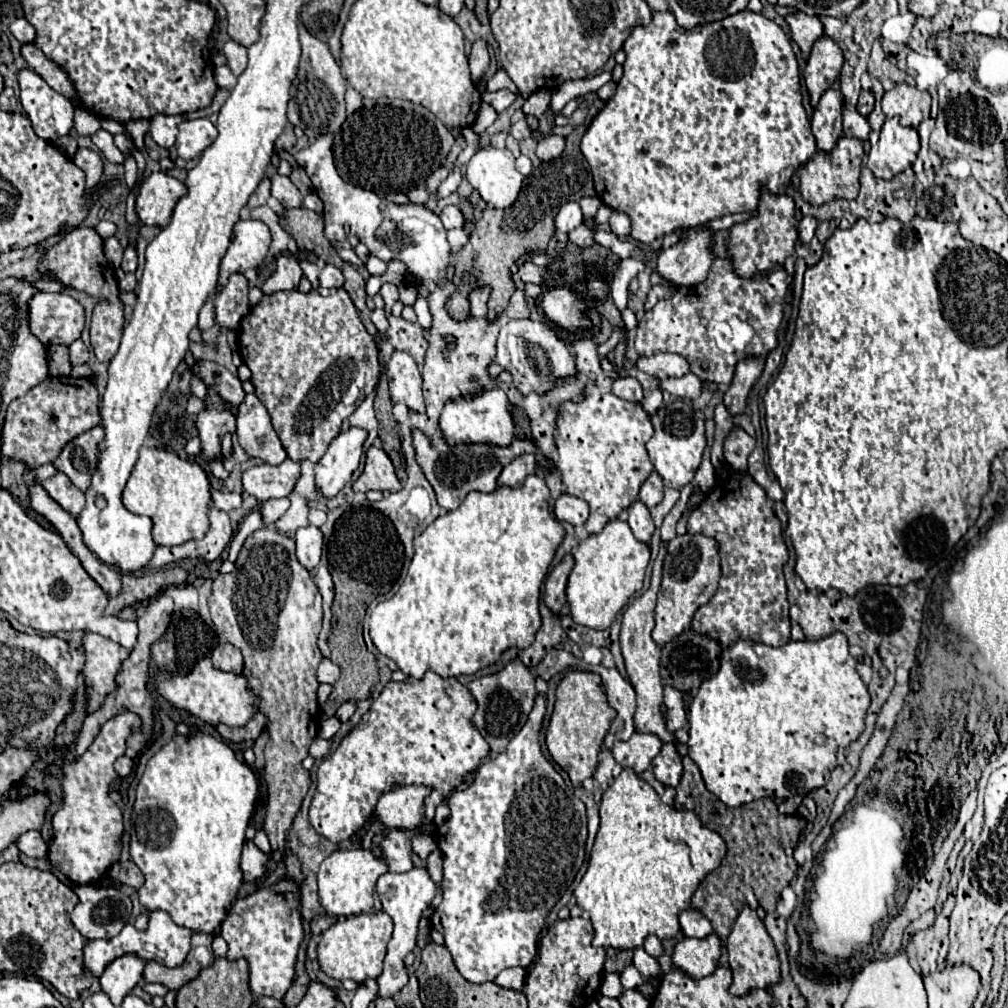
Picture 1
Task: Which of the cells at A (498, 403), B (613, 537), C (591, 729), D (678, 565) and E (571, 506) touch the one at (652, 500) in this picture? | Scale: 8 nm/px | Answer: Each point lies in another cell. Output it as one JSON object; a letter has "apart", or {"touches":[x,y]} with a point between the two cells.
{"A":"apart","B":"apart","C":"apart","D":"apart","E":"apart"}

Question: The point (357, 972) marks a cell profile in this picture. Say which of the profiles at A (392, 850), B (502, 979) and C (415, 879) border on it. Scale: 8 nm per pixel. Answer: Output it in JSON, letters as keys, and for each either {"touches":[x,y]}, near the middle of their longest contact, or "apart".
{"A":"apart","B":"apart","C":{"touches":[388,941]}}

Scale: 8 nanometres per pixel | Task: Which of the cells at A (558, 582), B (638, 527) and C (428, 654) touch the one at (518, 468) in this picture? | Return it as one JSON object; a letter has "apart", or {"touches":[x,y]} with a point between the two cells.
{"A":"apart","B":"apart","C":{"touches":[517,486]}}

